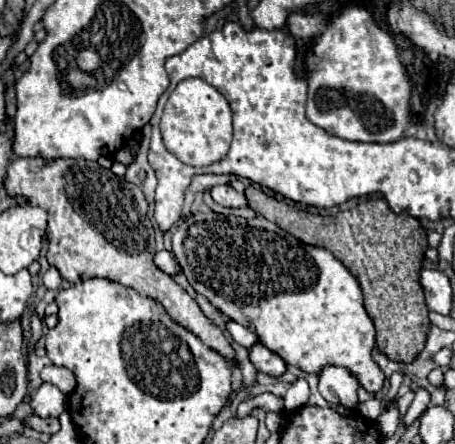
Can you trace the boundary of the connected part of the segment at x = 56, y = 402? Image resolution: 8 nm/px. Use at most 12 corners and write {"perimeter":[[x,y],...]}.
{"perimeter":[[42,383],[30,397],[40,417],[58,417],[66,395]]}

